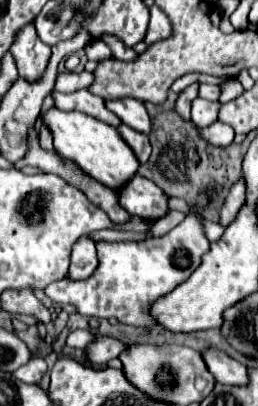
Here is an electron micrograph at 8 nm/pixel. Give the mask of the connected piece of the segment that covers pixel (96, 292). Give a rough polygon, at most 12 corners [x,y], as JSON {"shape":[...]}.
{"shape":[[202,214],[144,242],[98,242],[88,280],[44,292],[84,316],[154,326],[150,304],[208,248]]}

